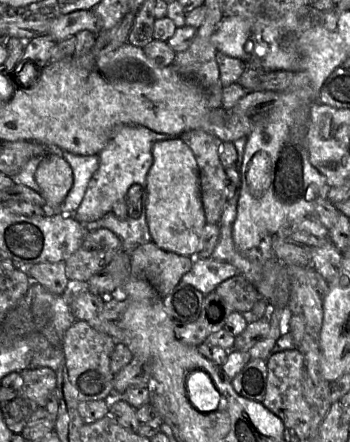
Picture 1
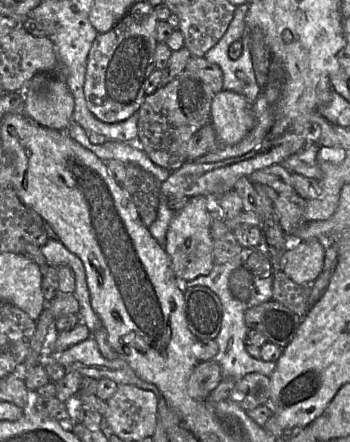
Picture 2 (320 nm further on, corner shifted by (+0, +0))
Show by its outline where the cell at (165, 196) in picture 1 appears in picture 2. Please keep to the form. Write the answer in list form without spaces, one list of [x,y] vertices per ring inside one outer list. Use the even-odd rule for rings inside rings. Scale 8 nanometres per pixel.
[[[205,196],[190,198],[189,202],[175,213],[167,230],[164,250],[169,257],[175,276],[186,282],[208,275],[215,265],[213,261],[214,239],[210,228],[211,203],[212,200]]]

